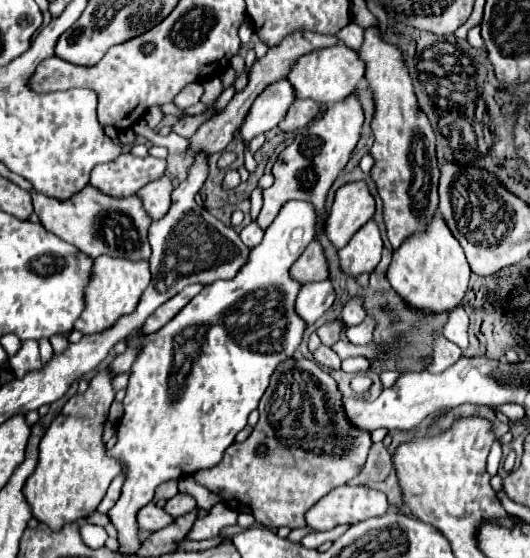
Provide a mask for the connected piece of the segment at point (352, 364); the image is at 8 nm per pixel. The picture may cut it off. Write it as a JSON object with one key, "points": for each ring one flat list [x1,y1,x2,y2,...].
{"points":[[364,357,348,358,346,360,343,360,341,363,342,370,348,373,368,370,370,367,370,361]]}

